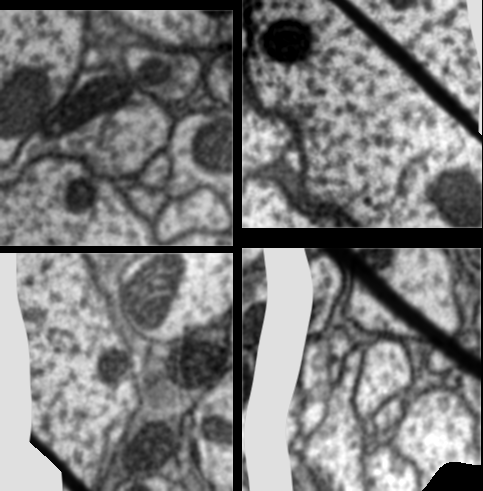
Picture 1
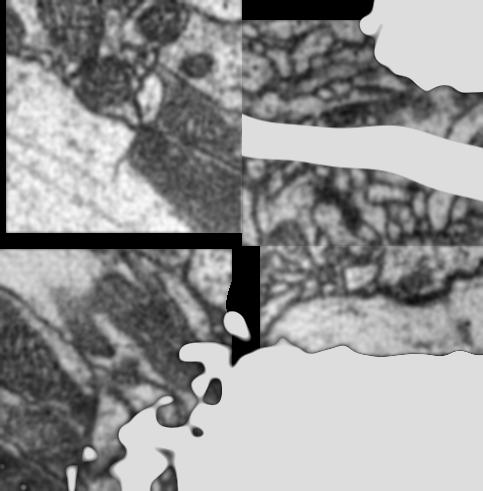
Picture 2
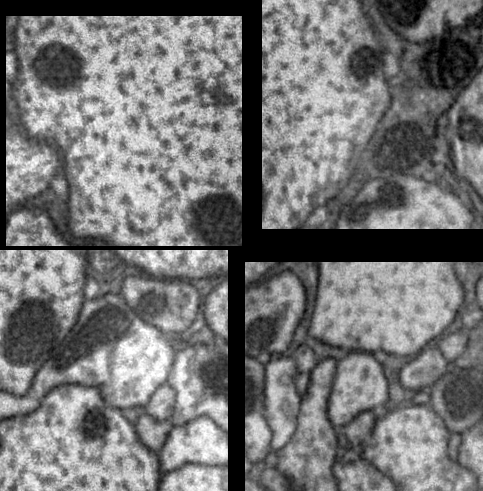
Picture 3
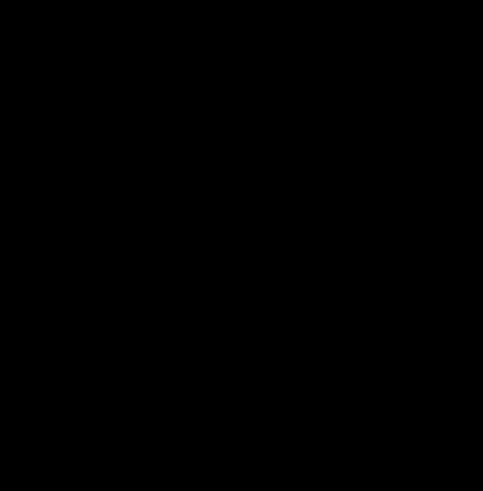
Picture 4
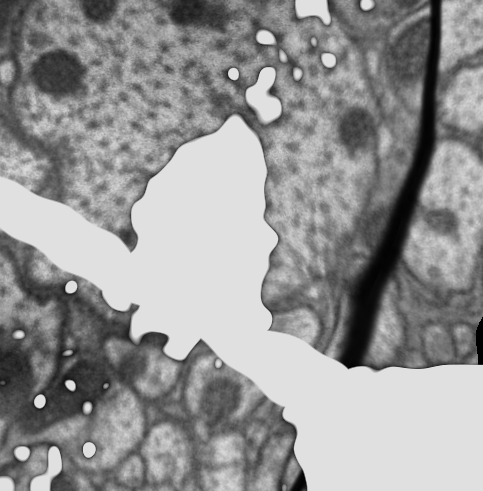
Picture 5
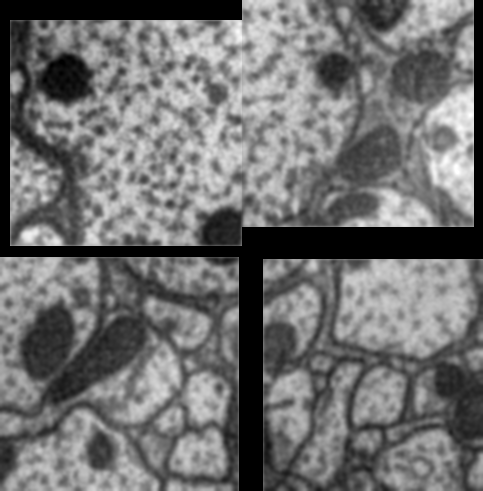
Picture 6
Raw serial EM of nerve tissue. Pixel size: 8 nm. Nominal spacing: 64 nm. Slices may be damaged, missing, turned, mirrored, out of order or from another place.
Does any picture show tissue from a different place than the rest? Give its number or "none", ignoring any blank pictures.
2

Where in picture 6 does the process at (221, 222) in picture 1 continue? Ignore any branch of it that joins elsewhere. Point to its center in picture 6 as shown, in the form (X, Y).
(198, 456)

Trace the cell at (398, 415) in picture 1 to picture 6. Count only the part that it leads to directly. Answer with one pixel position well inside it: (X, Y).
(369, 441)

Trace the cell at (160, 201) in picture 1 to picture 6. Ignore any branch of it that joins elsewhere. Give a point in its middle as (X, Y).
(155, 449)

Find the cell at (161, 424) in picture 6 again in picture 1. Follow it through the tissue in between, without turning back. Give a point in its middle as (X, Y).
(155, 174)

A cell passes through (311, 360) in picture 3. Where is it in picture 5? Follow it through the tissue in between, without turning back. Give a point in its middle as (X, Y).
(257, 434)

